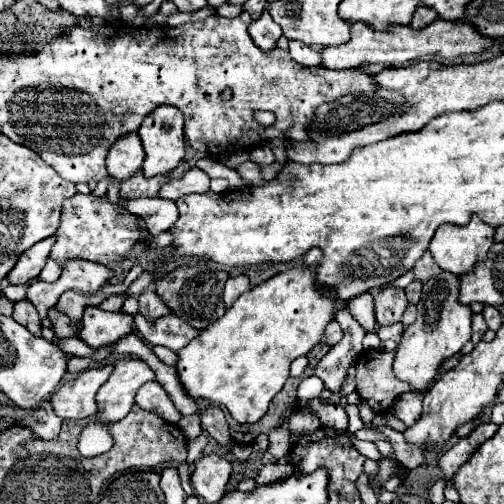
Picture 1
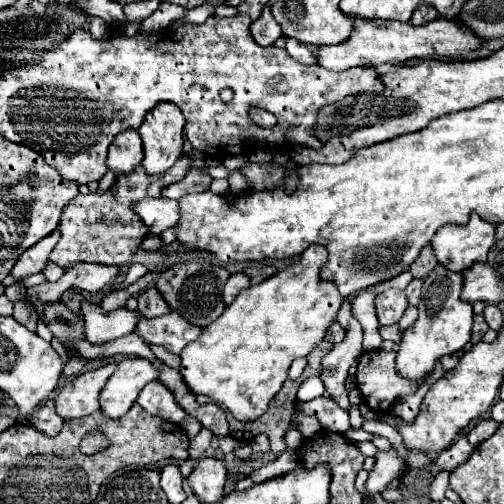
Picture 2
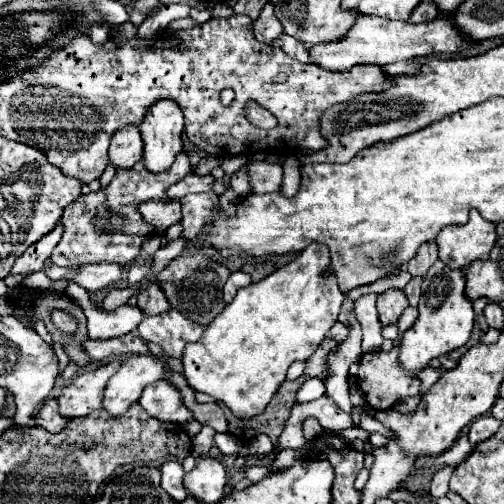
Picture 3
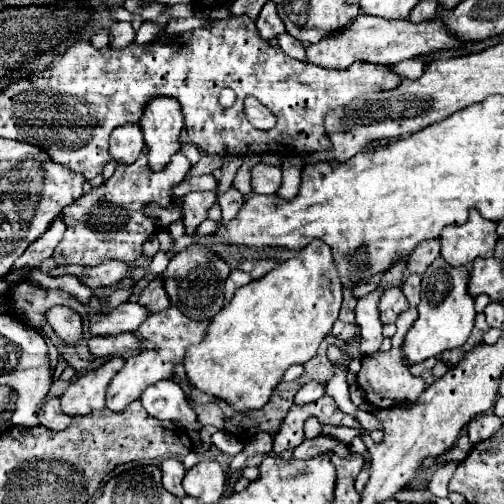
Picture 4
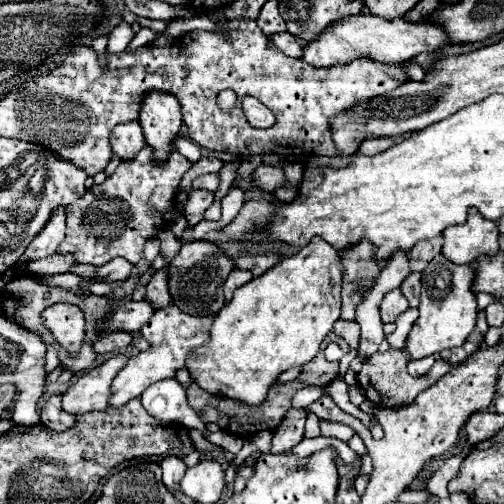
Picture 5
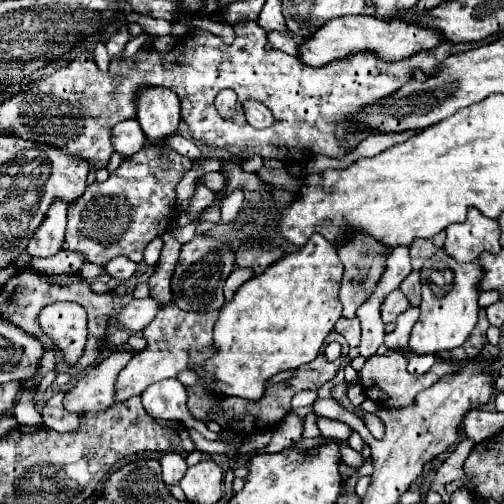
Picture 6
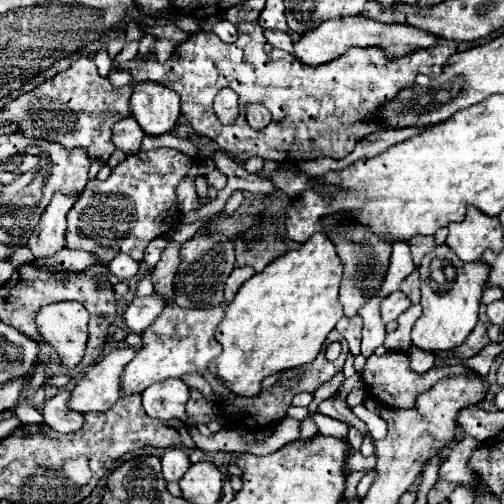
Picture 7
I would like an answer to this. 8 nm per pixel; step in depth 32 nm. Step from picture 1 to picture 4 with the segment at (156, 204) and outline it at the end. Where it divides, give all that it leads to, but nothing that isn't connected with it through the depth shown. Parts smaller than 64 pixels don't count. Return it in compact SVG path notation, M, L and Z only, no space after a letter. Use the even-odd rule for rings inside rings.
M172 202L172 208L160 208L156 204L150 204L144 212L148 212L148 216L152 216L160 224L160 228L168 228L172 222L182 218L180 202Z

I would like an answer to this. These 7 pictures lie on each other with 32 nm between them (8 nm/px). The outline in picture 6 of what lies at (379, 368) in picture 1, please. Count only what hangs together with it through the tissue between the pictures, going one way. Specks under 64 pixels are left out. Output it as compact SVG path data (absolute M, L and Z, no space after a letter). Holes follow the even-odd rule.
M386 350L384 354L374 354L366 360L364 368L360 370L360 384L364 386L366 390L366 396L376 402L378 406L386 406L386 408L404 408L404 406L410 406L416 398L418 392L430 388L432 384L436 384L442 376L446 374L452 374L458 370L458 366L454 362L446 362L446 360L438 360L426 374L422 376L414 376L406 370L406 364L408 364L408 358L410 354L404 352L404 350Z

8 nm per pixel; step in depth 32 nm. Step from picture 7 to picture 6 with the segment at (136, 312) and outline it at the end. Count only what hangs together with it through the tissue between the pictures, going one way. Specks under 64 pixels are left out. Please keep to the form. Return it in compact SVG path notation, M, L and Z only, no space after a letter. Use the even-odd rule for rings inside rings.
M142 298L142 300L130 300L118 314L116 320L130 332L142 332L142 328L156 316L160 310L160 304L156 304L154 298Z

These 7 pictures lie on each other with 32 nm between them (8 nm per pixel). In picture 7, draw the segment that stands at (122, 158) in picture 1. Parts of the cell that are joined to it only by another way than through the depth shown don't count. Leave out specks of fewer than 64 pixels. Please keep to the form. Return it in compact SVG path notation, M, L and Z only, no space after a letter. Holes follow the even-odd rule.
M132 116L116 122L112 128L112 142L124 154L138 152L142 146L142 138L144 138L144 130L140 128L140 124Z

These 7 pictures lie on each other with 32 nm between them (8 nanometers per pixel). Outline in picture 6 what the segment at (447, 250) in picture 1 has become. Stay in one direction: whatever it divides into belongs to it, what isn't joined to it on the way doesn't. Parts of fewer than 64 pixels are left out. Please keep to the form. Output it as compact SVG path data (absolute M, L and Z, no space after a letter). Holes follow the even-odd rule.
M476 208L468 210L464 224L452 224L446 230L444 250L456 262L476 262L482 252L496 254L500 252L500 228L498 222L486 216L480 216Z

